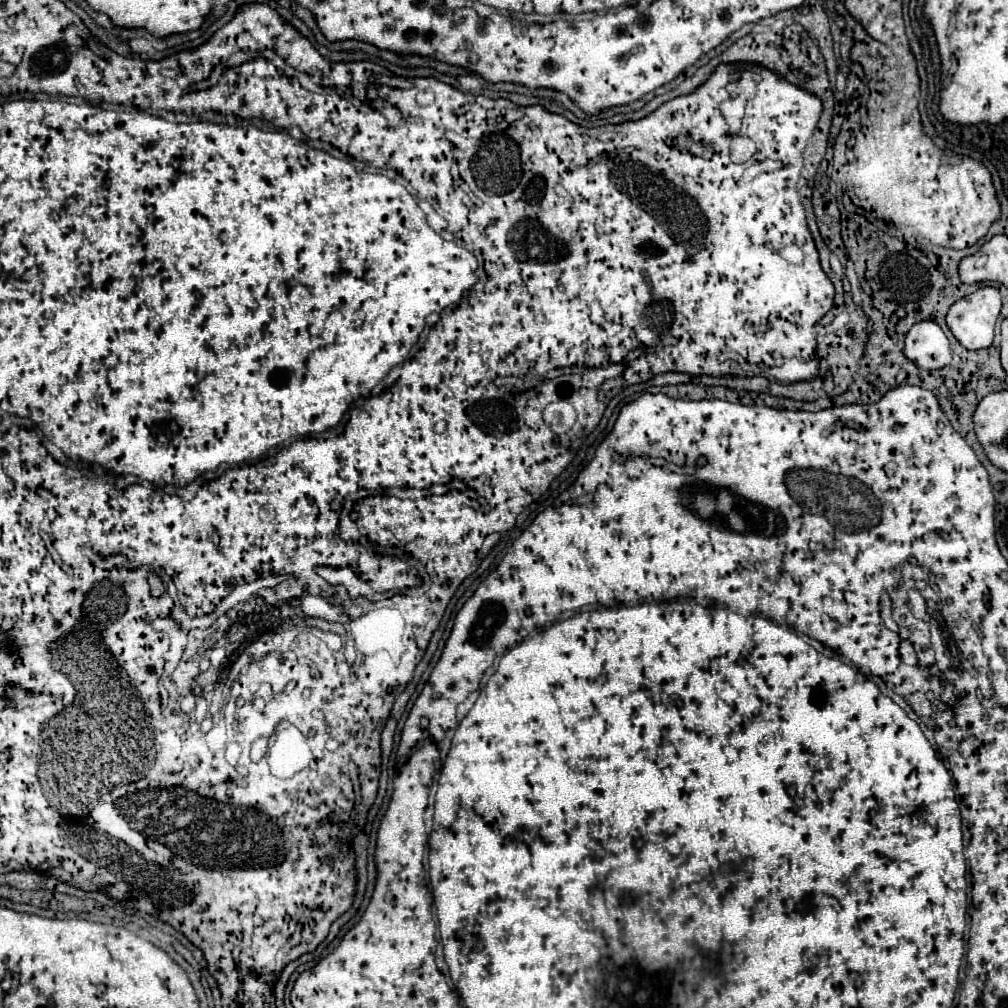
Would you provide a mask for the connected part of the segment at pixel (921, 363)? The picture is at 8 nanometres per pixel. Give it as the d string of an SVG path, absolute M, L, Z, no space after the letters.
M932 320L910 328L904 342L904 356L922 370L938 370L952 362L952 350L946 334Z

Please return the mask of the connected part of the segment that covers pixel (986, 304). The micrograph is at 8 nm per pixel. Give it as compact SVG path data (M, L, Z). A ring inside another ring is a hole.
M986 286L954 302L948 310L946 324L964 348L982 350L992 346L994 324L1000 308L1000 292L992 286Z

